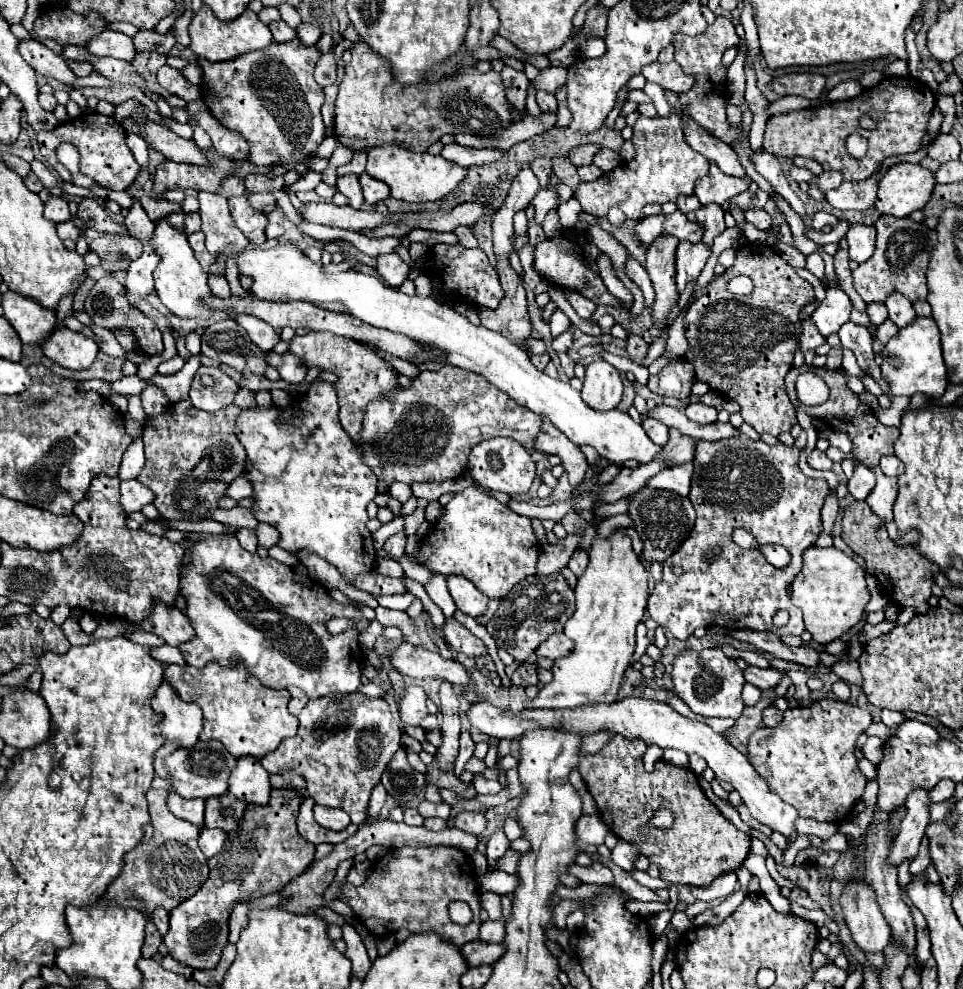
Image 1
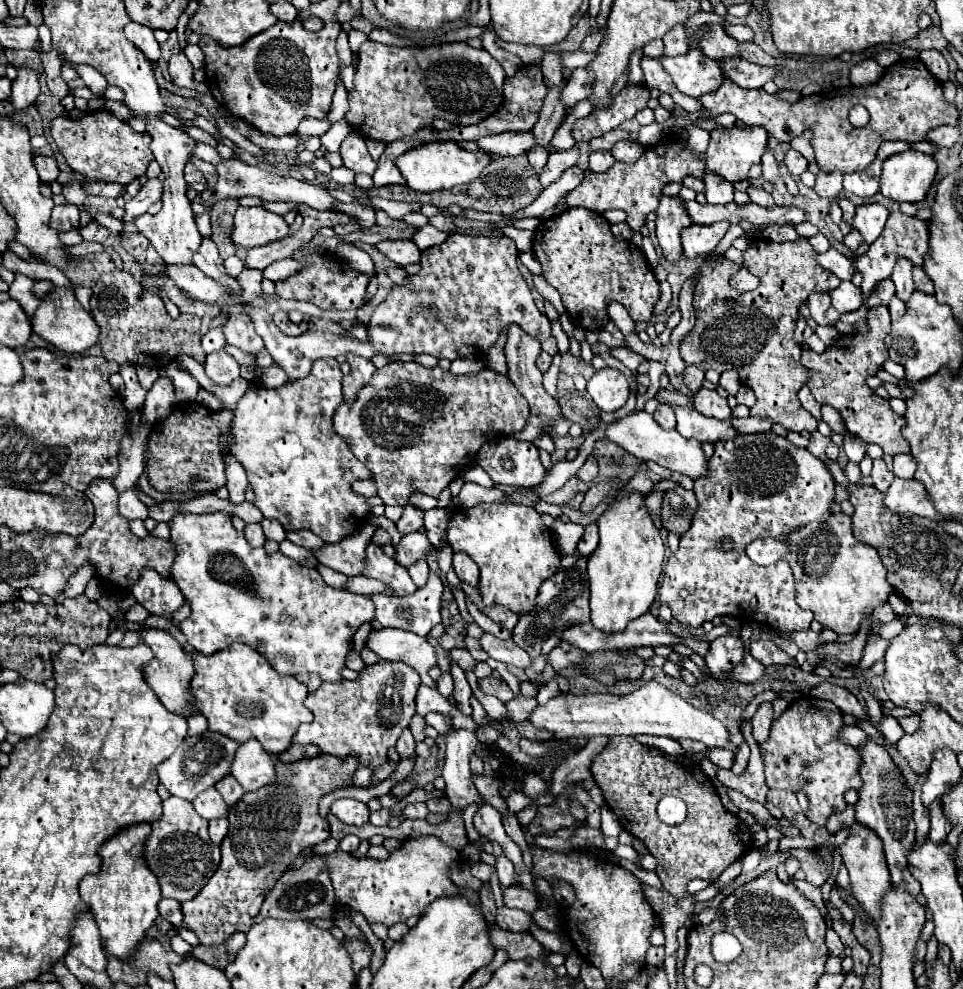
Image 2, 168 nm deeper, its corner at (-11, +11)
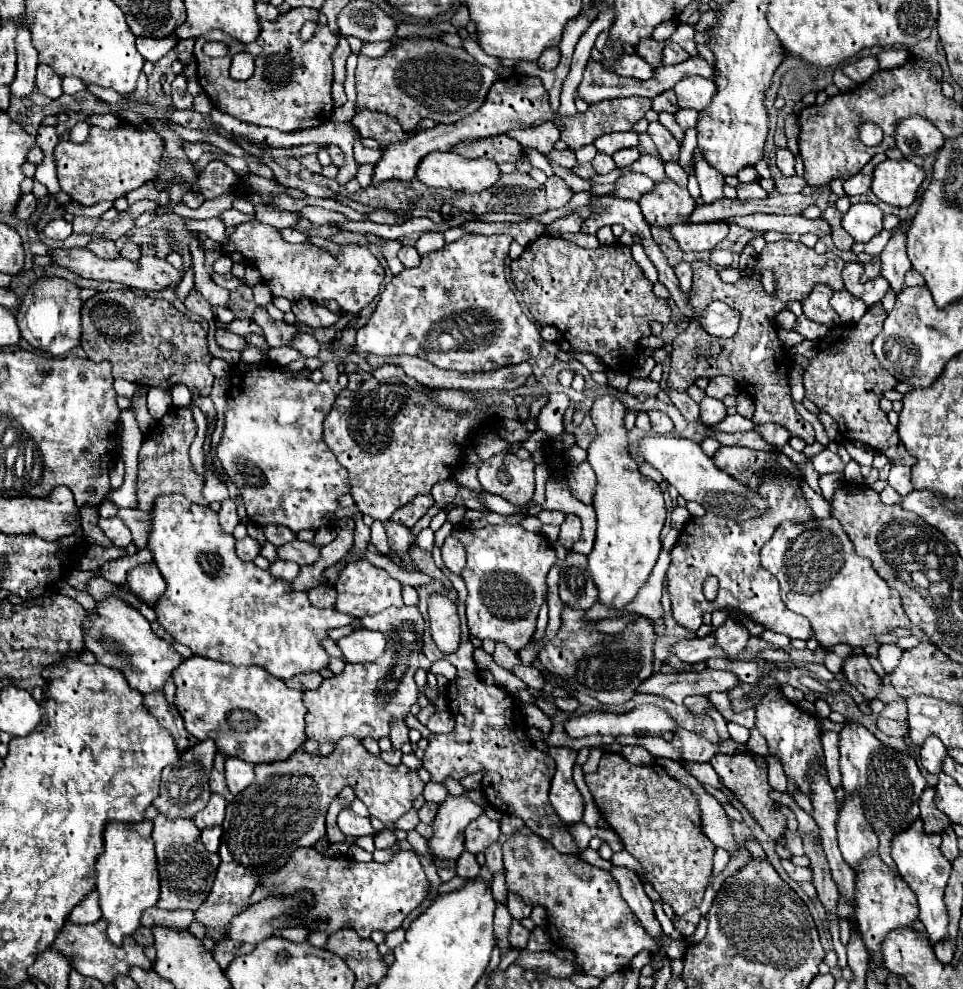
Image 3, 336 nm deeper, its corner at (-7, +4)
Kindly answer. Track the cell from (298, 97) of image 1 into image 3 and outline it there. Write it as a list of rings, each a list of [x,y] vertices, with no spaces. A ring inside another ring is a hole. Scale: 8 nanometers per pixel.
[[[292,8],[282,14],[280,20],[262,20],[262,32],[256,44],[236,44],[230,36],[214,32],[212,36],[196,38],[194,56],[198,62],[198,82],[214,108],[224,114],[230,114],[242,122],[256,126],[270,126],[282,132],[294,132],[304,128],[316,128],[330,120],[332,116],[332,52],[338,44],[338,36],[320,22],[320,12],[314,8]],[[306,20],[318,22],[316,34],[312,40],[304,42],[298,38],[298,32]],[[218,40],[228,44],[228,54],[224,58],[210,58],[202,52],[204,42]],[[238,52],[248,52],[254,56],[256,70],[248,80],[232,80],[228,76],[232,56]]]

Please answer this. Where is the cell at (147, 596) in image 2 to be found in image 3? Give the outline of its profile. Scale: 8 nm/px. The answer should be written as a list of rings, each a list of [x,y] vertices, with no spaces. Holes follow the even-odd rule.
[[[152,562],[132,568],[128,572],[128,586],[148,606],[154,606],[166,592],[166,582],[160,576],[160,570]]]

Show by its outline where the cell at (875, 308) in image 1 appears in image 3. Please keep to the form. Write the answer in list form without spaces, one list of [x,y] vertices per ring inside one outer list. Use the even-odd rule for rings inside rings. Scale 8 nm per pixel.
[[[878,276],[876,280],[868,280],[864,284],[864,296],[862,296],[862,300],[864,300],[866,306],[872,306],[872,304],[880,302],[888,290],[890,290],[890,284],[882,276]]]

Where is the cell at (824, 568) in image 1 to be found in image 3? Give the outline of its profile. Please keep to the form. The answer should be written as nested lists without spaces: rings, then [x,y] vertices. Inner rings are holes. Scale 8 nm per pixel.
[[[814,518],[806,524],[782,524],[776,528],[774,536],[760,550],[760,564],[768,572],[772,572],[780,582],[782,602],[796,614],[802,614],[810,620],[812,630],[820,646],[832,648],[836,644],[850,644],[852,648],[862,646],[866,654],[878,652],[876,634],[884,634],[890,628],[906,628],[906,614],[902,610],[900,594],[886,584],[884,578],[872,568],[868,558],[856,554],[852,540],[844,532],[842,524],[836,518]]]

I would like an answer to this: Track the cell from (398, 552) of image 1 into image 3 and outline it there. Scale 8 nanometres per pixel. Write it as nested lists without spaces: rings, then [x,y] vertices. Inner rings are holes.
[[[430,494],[428,496],[416,496],[416,500],[412,500],[412,504],[406,504],[404,508],[394,512],[392,522],[402,524],[406,528],[412,528],[432,506],[434,506],[434,498]]]

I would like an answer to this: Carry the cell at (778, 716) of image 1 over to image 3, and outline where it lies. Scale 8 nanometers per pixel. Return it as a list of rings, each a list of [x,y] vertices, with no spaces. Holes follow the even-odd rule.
[[[756,727],[750,730],[750,738],[746,744],[756,754],[766,757],[768,755],[768,746],[765,738],[760,734]]]

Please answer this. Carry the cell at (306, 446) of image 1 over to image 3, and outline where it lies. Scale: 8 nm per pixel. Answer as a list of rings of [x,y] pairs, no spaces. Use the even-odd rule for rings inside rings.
[[[268,362],[232,366],[232,376],[228,376],[228,406],[226,406],[226,428],[218,444],[218,458],[238,486],[250,522],[258,526],[278,524],[292,532],[318,530],[332,520],[332,514],[340,510],[340,498],[350,494],[348,470],[336,460],[332,450],[322,440],[322,424],[334,406],[336,394],[328,380],[312,382],[308,378],[292,380],[292,374],[282,374],[276,366]]]

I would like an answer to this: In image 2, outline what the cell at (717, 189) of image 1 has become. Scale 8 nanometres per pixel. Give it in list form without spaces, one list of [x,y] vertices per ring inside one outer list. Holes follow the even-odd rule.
[[[730,127],[730,129],[714,129],[710,133],[710,145],[706,151],[706,169],[722,175],[730,183],[748,177],[752,165],[760,165],[760,157],[766,151],[768,131],[760,127]]]

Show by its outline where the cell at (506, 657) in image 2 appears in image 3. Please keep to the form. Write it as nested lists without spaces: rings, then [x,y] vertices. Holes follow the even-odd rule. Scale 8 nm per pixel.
[[[518,664],[518,666],[514,666],[512,674],[518,676],[526,686],[530,686],[530,688],[534,688],[534,690],[542,690],[542,688],[544,688],[544,682],[546,682],[546,680],[544,680],[544,676],[542,676],[534,666]]]

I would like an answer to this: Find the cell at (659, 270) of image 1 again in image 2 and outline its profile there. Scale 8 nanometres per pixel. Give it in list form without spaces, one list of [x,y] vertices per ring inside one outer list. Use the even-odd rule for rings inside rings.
[[[680,195],[660,197],[660,205],[656,209],[656,237],[668,261],[676,263],[676,259],[680,257],[680,231],[690,223],[692,219],[688,219],[688,213],[684,213],[684,199]]]

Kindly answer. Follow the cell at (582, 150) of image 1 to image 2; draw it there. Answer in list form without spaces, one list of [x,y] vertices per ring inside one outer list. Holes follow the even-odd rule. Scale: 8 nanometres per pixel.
[[[616,127],[616,129],[592,139],[590,147],[592,147],[592,151],[610,151],[616,145],[616,141],[620,141],[620,139],[628,139],[628,133],[620,127]]]

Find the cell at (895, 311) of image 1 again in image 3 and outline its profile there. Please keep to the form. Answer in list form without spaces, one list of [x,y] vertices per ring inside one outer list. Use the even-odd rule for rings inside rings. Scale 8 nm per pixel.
[[[898,226],[892,230],[892,238],[880,256],[884,260],[882,276],[890,282],[890,288],[900,294],[904,290],[904,274],[912,268],[912,264],[906,256],[906,234],[902,234]]]

